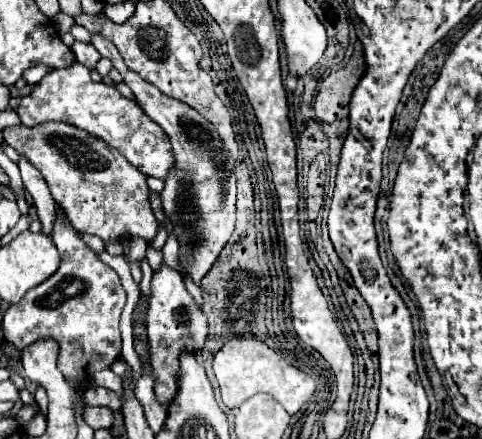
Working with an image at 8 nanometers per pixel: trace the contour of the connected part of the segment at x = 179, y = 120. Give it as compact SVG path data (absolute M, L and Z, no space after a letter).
M92 33L92 43L102 57L108 57L112 61L112 65L120 71L124 83L132 89L144 113L152 121L156 121L172 141L176 167L166 179L166 187L162 189L160 197L162 197L162 207L166 215L172 219L174 233L180 241L182 267L196 283L200 283L200 279L208 273L212 263L218 259L222 247L228 243L234 231L234 223L236 223L234 159L224 149L224 143L218 137L216 129L212 127L212 123L208 123L198 111L194 111L182 101L176 101L160 93L140 75L130 71L124 65L122 57L118 55L118 49L110 41L102 39L102 35Z

